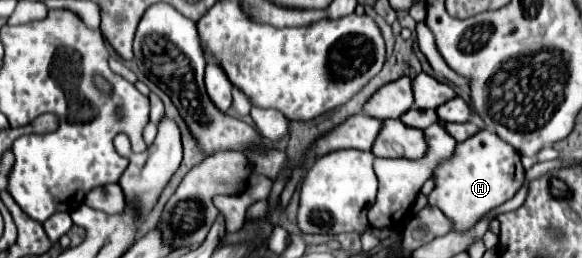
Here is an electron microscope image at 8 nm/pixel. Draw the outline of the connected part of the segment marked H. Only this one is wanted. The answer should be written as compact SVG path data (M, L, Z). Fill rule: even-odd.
M483 129L469 137L469 141L457 143L457 159L453 157L453 161L445 161L445 165L437 167L437 173L433 173L435 189L429 195L429 205L445 211L445 217L453 223L451 231L467 233L485 213L509 201L523 185L523 177L525 169L519 153L495 133Z

